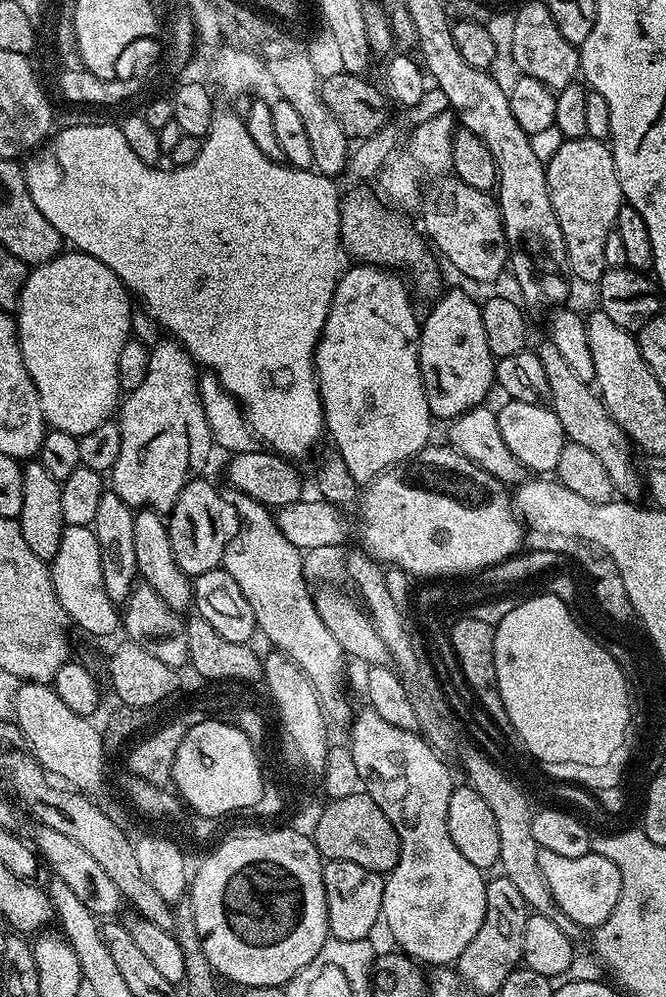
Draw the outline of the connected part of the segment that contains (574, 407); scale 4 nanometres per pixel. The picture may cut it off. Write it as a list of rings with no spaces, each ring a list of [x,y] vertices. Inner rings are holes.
[[[541,340],[540,345],[535,345],[534,351],[542,362],[542,370],[546,370],[546,382],[552,391],[550,407],[558,422],[562,422],[565,437],[571,443],[586,446],[586,450],[590,450],[601,460],[602,466],[606,466],[606,474],[610,474],[610,482],[617,497],[629,502],[643,501],[646,496],[646,480],[642,472],[636,469],[636,460],[632,457],[634,448],[628,437],[621,432],[612,415],[606,410],[597,389],[592,384],[582,382],[582,378],[574,374],[574,370],[562,359],[558,346],[554,346],[552,340]]]

